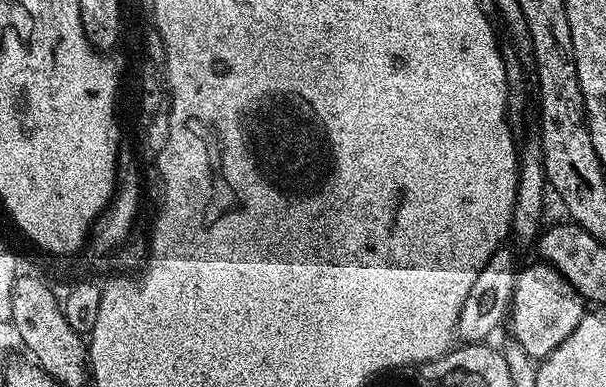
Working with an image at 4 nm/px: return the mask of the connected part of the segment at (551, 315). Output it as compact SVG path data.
M544 263L529 265L525 270L516 274L513 282L513 299L509 302L507 314L507 329L513 332L517 345L529 357L544 359L551 355L579 327L585 318L587 302L585 298L559 275L551 266Z

